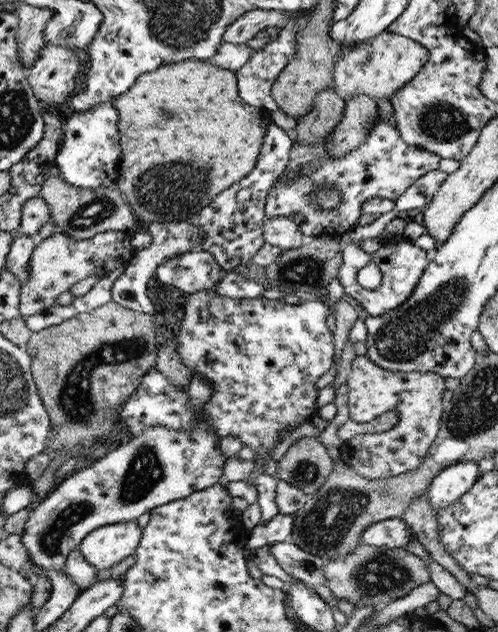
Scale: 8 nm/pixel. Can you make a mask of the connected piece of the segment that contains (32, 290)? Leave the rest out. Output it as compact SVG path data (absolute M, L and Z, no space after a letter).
M109 230L80 241L56 232L44 240L38 240L33 251L30 281L21 285L21 315L29 316L53 307L58 296L68 292L74 284L90 275L104 277L115 269L125 268L135 252L132 232L127 231Z

